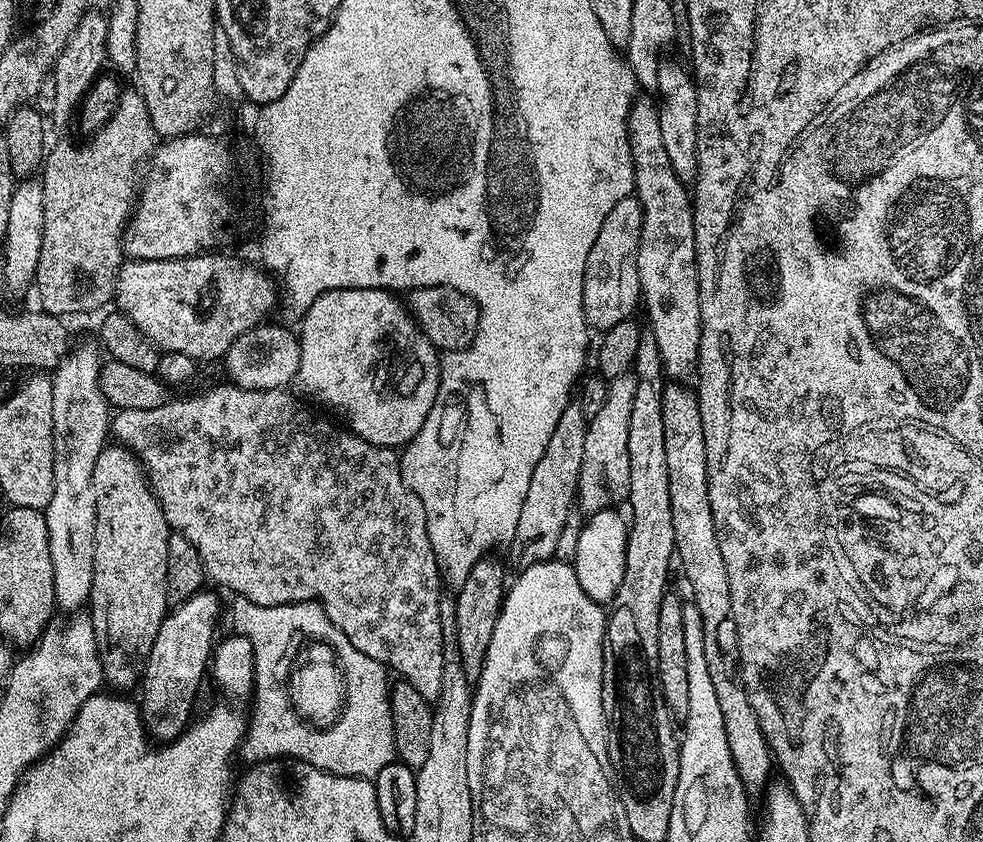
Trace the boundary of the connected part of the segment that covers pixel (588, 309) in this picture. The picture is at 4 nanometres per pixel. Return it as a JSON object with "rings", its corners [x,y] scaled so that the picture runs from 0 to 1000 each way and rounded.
{"rings":[[[641,232],[633,235],[633,240],[629,240],[621,254],[616,254],[616,264],[612,264],[608,283],[604,283],[604,287],[598,292],[600,306],[596,306],[592,335],[592,368],[595,380],[603,391],[617,392],[621,387],[629,387],[629,382],[640,379],[643,369],[652,360],[649,330],[649,287],[652,278],[651,239],[646,232]]]}

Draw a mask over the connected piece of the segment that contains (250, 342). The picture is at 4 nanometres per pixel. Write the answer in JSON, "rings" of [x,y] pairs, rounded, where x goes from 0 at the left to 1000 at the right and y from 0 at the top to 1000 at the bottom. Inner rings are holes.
{"rings":[[[277,384],[263,385],[250,397],[246,397],[226,424],[226,433],[228,432],[229,439],[232,441],[231,450],[240,460],[250,463],[275,463],[289,461],[300,452],[305,429],[305,406],[302,395],[288,384]]]}

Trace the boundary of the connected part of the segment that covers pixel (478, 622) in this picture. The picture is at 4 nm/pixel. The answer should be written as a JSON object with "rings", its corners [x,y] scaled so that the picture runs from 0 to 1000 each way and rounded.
{"rings":[[[493,663],[482,667],[482,677],[474,682],[474,691],[470,691],[470,696],[462,703],[464,766],[470,786],[470,796],[480,810],[483,810],[490,800],[494,772],[498,772],[498,758],[503,758],[503,743],[515,707],[514,671],[510,666],[509,671],[507,666],[501,664]]]}

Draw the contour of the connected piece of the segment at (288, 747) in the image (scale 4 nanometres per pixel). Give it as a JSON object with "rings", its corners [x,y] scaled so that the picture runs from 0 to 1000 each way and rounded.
{"rings":[[[247,710],[237,711],[236,717],[236,741],[243,754],[249,755],[254,762],[254,767],[258,772],[258,800],[260,802],[260,811],[256,818],[254,828],[254,837],[256,836],[256,846],[254,841],[254,849],[250,855],[250,868],[248,871],[248,879],[244,884],[243,897],[249,898],[252,905],[263,905],[274,900],[296,900],[298,903],[306,903],[320,912],[327,912],[333,917],[339,917],[345,922],[364,922],[367,924],[380,924],[385,919],[385,914],[389,914],[389,910],[400,906],[403,903],[403,887],[401,886],[401,867],[399,866],[399,849],[397,848],[397,838],[395,837],[395,823],[397,821],[397,806],[395,808],[396,799],[393,797],[390,789],[386,789],[380,781],[372,781],[372,777],[368,777],[368,772],[364,772],[360,767],[356,767],[356,762],[352,758],[352,753],[348,753],[348,748],[344,748],[336,734],[331,729],[330,721],[321,716],[319,713],[312,713],[311,715],[299,715],[298,717],[288,717],[287,720],[262,720],[258,715],[249,713]]]}

